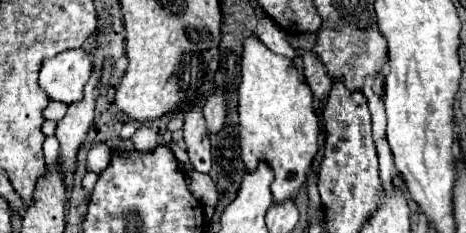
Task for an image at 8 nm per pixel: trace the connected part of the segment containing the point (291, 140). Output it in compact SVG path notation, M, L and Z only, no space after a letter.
M257 36L243 38L239 144L245 168L255 168L257 160L265 160L273 168L275 180L271 192L275 202L295 198L319 150L319 120L315 116L309 84L287 56L271 52Z

